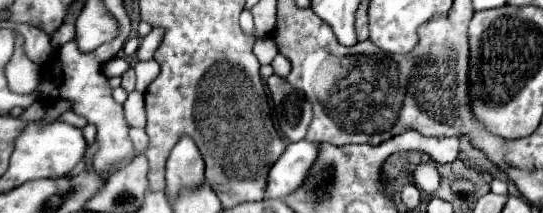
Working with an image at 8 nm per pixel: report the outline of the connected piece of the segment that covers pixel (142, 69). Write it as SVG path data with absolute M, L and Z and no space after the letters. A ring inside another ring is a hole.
M154 59L138 62L134 69L138 72L138 77L146 77L146 88L160 72L160 66Z

